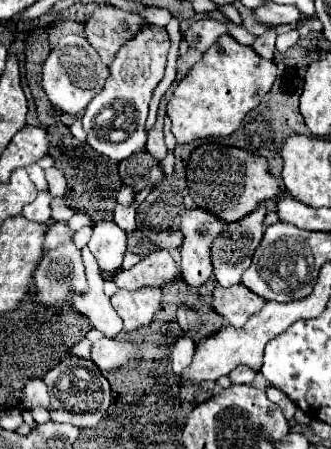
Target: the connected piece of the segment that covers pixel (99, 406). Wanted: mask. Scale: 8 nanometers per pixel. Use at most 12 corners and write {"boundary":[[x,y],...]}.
{"boundary":[[65,356],[43,376],[49,418],[97,426],[111,388],[91,360]]}

